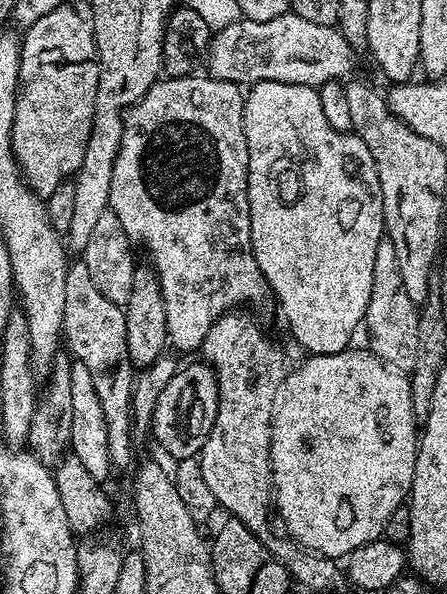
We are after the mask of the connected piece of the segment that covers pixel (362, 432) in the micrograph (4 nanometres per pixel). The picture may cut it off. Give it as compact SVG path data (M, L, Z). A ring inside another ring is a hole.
M349 347L340 353L318 353L305 356L305 361L296 370L289 372L282 382L282 392L272 418L272 483L274 505L280 508L280 517L288 524L287 532L301 545L314 551L322 551L327 557L347 558L358 547L371 541L381 540L386 519L394 515L399 505L405 504L412 491L414 463L418 448L418 419L412 406L412 383L403 372L384 364L375 353L367 348Z

